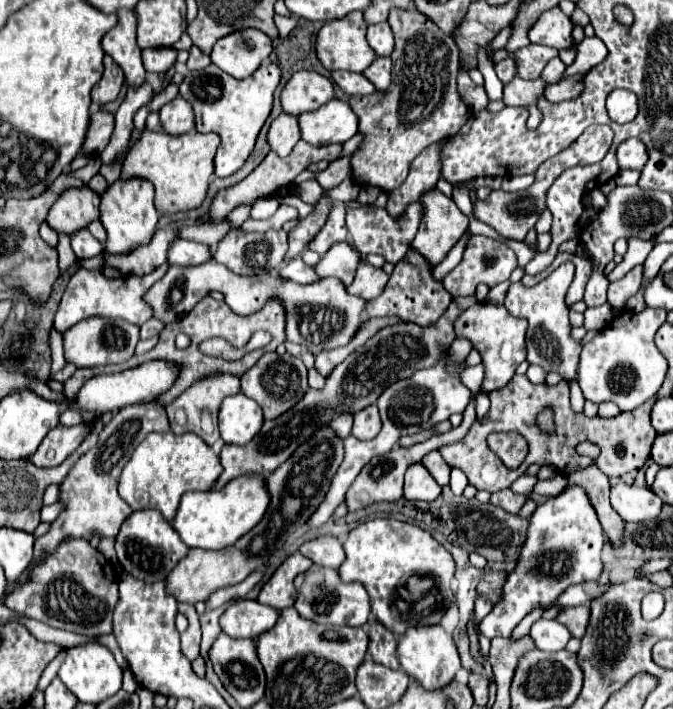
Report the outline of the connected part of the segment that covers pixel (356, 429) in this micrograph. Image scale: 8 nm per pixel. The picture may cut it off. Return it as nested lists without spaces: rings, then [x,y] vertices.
[[[370,405],[354,413],[352,435],[358,439],[374,439],[380,433],[380,413],[376,405]]]

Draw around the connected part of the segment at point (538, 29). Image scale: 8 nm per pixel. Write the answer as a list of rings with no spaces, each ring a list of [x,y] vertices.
[[[552,7],[540,15],[528,37],[532,43],[564,49],[572,45],[572,27],[570,17],[566,17],[560,7]]]

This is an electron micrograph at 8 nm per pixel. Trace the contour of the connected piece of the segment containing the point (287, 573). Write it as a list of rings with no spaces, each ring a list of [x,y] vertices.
[[[292,553],[278,569],[276,573],[270,577],[270,581],[262,587],[258,601],[264,605],[270,605],[278,611],[292,607],[294,605],[294,597],[296,597],[296,589],[294,589],[294,577],[306,569],[312,567],[312,561],[306,559],[300,553]]]

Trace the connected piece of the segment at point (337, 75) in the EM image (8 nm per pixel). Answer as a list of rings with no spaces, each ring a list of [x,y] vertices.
[[[332,71],[332,79],[348,95],[370,95],[376,91],[376,87],[362,73]]]

